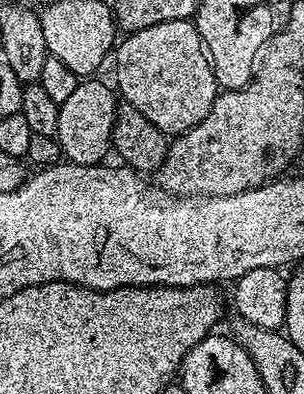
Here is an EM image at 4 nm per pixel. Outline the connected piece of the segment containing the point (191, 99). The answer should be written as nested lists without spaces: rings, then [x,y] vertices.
[[[184,19],[183,21],[163,21],[163,25],[151,25],[147,29],[139,29],[138,31],[126,34],[124,38],[116,44],[115,59],[116,55],[117,83],[115,82],[115,87],[119,92],[120,98],[124,100],[128,106],[139,109],[139,113],[143,113],[143,117],[147,117],[147,121],[151,121],[151,125],[155,125],[159,130],[165,132],[166,135],[170,137],[182,135],[187,129],[199,125],[199,121],[203,121],[203,117],[207,117],[207,113],[211,113],[211,105],[215,105],[215,101],[219,94],[219,88],[215,81],[213,66],[209,60],[209,52],[205,49],[205,42],[199,37],[196,22],[188,19]]]

